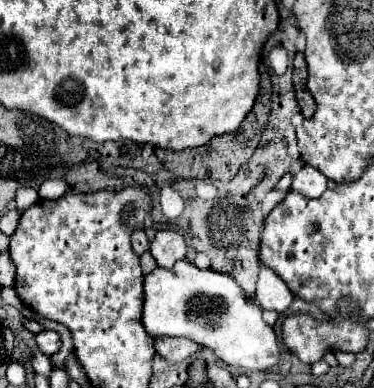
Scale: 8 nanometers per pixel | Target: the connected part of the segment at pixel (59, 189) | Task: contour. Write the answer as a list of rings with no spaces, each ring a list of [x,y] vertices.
[[[51,178],[51,180],[45,180],[45,182],[39,186],[39,196],[41,196],[43,200],[57,200],[57,198],[65,196],[69,190],[71,190],[71,186],[65,184],[65,180],[61,180],[61,178]]]

